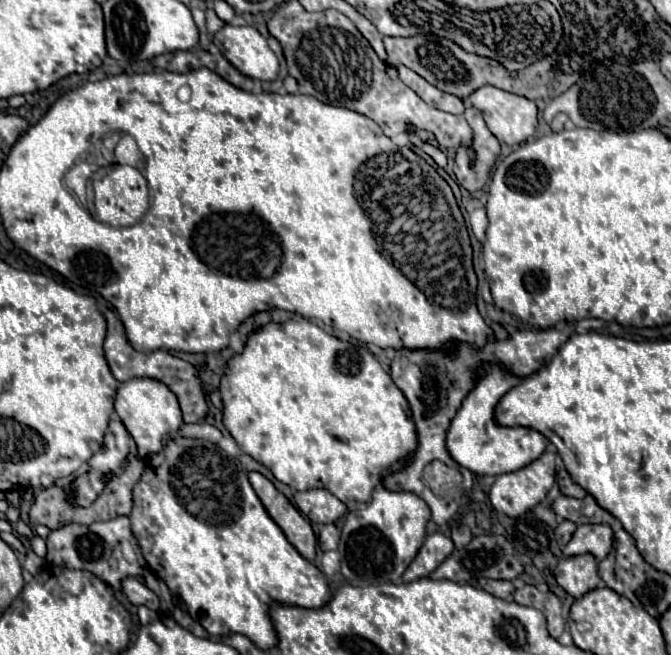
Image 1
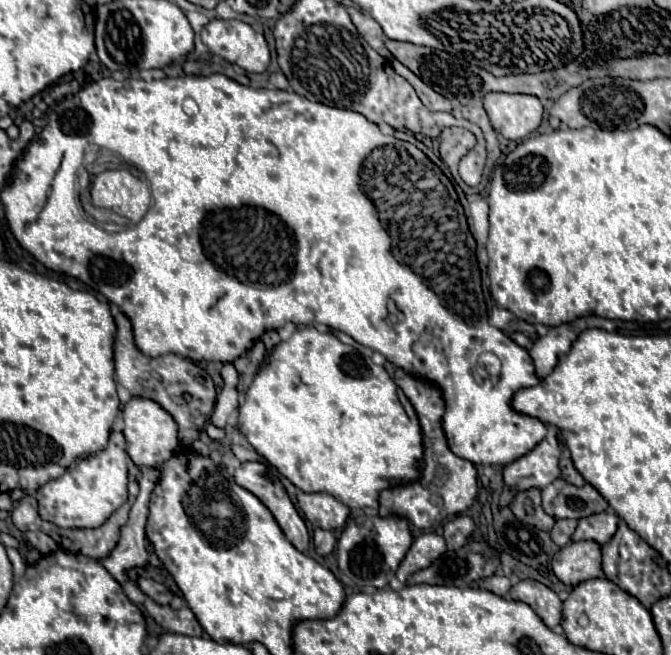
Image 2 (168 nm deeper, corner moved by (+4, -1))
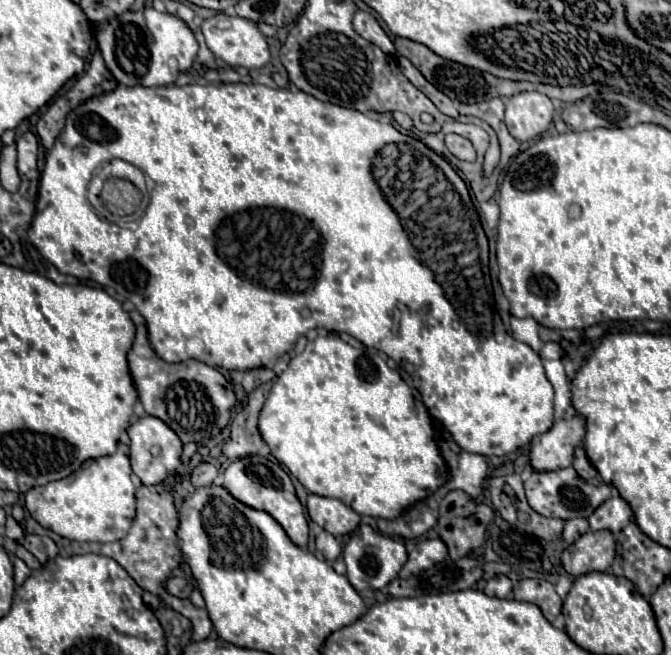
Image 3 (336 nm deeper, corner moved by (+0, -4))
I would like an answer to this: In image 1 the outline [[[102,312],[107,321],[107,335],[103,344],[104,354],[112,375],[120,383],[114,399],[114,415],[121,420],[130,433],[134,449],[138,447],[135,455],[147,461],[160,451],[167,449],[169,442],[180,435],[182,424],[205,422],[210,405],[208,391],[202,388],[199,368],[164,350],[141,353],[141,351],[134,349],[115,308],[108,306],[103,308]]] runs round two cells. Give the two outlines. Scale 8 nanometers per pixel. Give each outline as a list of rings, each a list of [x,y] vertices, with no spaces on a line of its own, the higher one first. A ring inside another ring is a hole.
[[[108,306],[103,308],[102,312],[107,321],[107,335],[103,349],[114,378],[119,383],[136,378],[160,381],[178,398],[178,403],[182,410],[183,424],[205,422],[210,404],[208,402],[208,391],[202,388],[199,368],[164,350],[154,351],[153,353],[141,353],[141,351],[134,349],[129,342],[128,335],[125,333],[125,327],[115,308]]]
[[[136,378],[121,382],[115,395],[114,409],[114,415],[130,433],[134,449],[138,447],[135,455],[145,461],[167,449],[169,442],[180,435],[183,417],[178,398],[155,379]]]

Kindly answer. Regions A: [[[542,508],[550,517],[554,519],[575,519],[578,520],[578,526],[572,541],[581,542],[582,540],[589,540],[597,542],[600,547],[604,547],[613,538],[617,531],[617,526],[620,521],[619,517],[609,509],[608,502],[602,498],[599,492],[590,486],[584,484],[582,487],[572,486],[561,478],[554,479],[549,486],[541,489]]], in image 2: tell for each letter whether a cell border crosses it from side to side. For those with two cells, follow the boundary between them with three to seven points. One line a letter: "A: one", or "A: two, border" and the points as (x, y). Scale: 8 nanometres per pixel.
A: two, border (609, 509), (599, 513), (591, 513), (579, 521)

